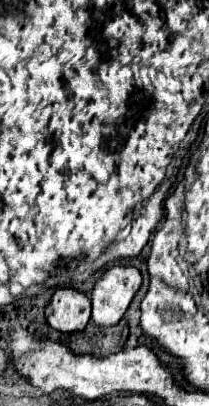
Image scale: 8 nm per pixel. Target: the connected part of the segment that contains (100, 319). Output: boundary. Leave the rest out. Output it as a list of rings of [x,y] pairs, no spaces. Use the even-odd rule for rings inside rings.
[[[110,266],[92,288],[92,320],[98,326],[114,326],[128,310],[142,284],[142,274],[134,266]]]

